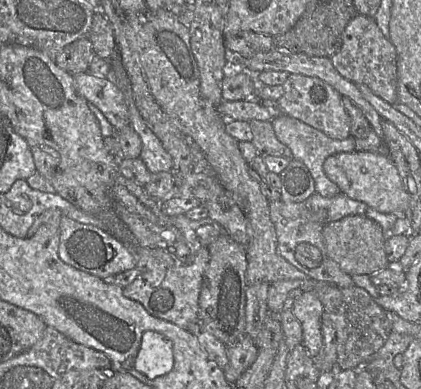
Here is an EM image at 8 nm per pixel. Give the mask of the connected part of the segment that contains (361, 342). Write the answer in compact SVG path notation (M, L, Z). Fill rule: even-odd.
M325 282L316 283L316 291L323 304L324 314L331 320L337 340L337 370L360 370L385 344L392 325L386 311L369 293L355 285L339 288Z

